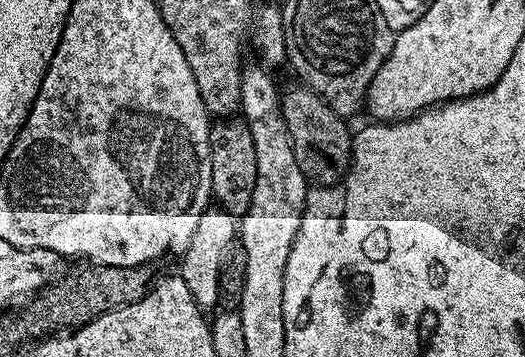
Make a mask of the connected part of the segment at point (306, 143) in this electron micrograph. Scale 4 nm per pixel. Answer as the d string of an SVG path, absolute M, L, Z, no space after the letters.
M309 88L291 89L282 94L283 114L293 139L293 155L297 155L297 167L306 175L308 182L319 187L338 185L351 168L352 130L347 130L348 122L339 117Z

